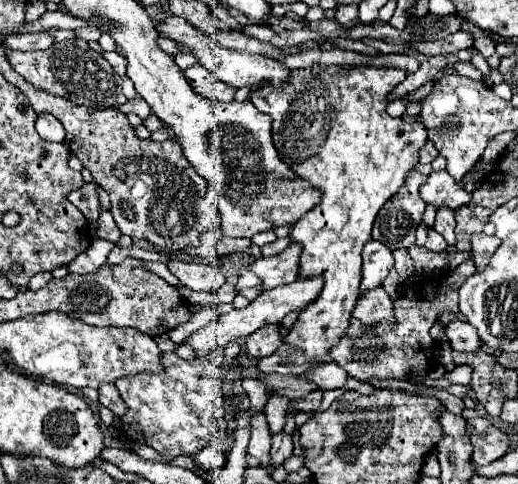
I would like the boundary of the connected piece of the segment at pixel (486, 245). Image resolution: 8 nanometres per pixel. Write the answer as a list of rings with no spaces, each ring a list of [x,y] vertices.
[[[484,232],[472,236],[472,258],[476,262],[478,272],[482,272],[488,266],[490,256],[498,246],[500,246],[500,240],[496,236],[486,236]]]

